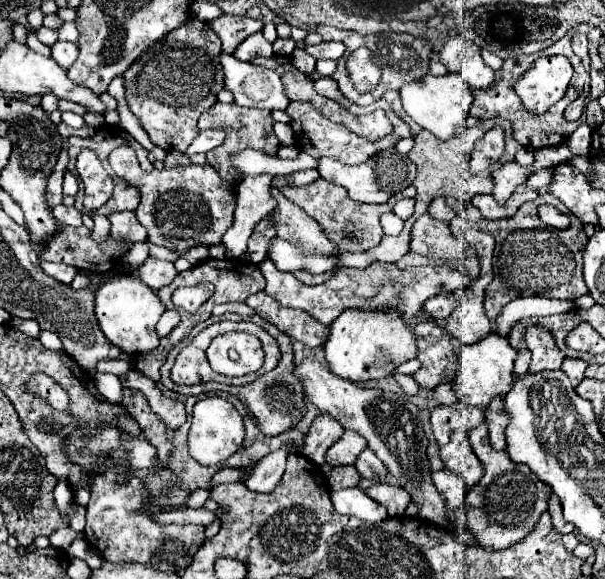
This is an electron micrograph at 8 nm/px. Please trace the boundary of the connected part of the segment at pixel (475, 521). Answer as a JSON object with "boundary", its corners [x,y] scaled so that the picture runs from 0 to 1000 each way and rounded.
{"boundary":[[[795,729],[775,746],[782,781],[798,801],[798,826],[772,850],[769,902],[772,915],[785,926],[788,940],[812,950],[831,950],[868,929],[888,905],[891,891],[904,881],[911,843],[898,836],[871,805],[851,801],[838,781],[825,781],[808,763],[805,732]]]}

